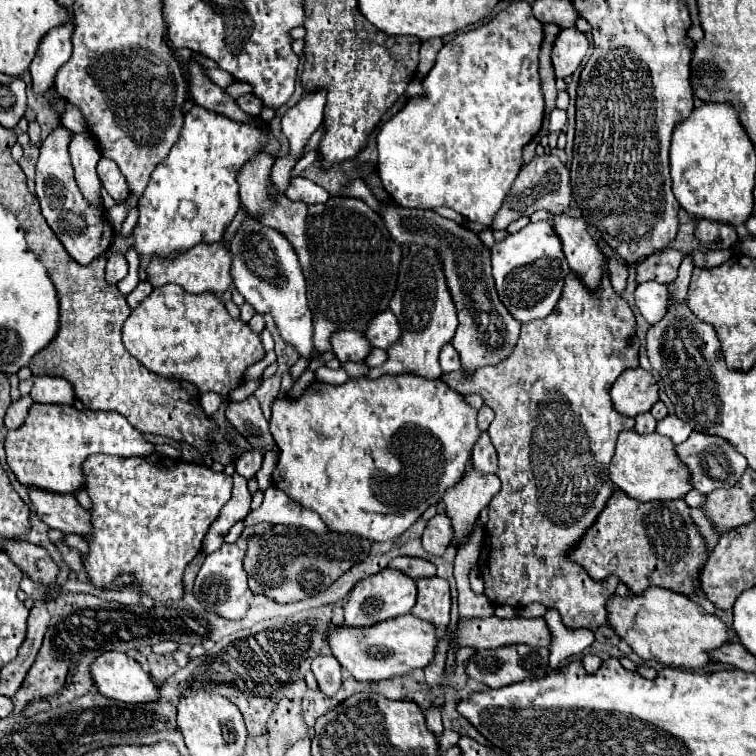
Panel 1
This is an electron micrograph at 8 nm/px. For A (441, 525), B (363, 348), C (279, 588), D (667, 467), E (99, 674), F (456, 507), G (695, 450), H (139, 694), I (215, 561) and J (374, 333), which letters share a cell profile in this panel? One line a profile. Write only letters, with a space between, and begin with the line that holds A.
A
B
C
D
E H
F
G
I
J

